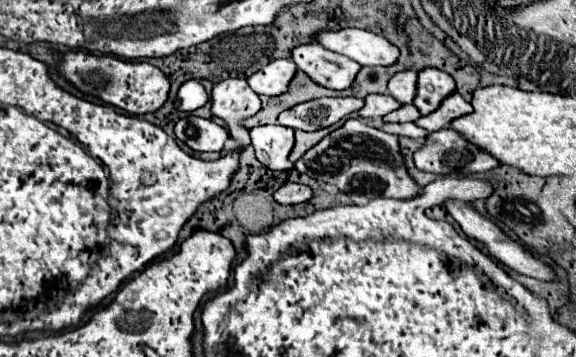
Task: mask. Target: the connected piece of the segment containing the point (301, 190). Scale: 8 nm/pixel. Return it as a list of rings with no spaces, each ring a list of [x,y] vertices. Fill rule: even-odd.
[[[283,184],[275,194],[273,198],[279,202],[279,204],[303,204],[303,202],[309,202],[313,198],[313,190],[309,186],[303,186],[303,184]]]

